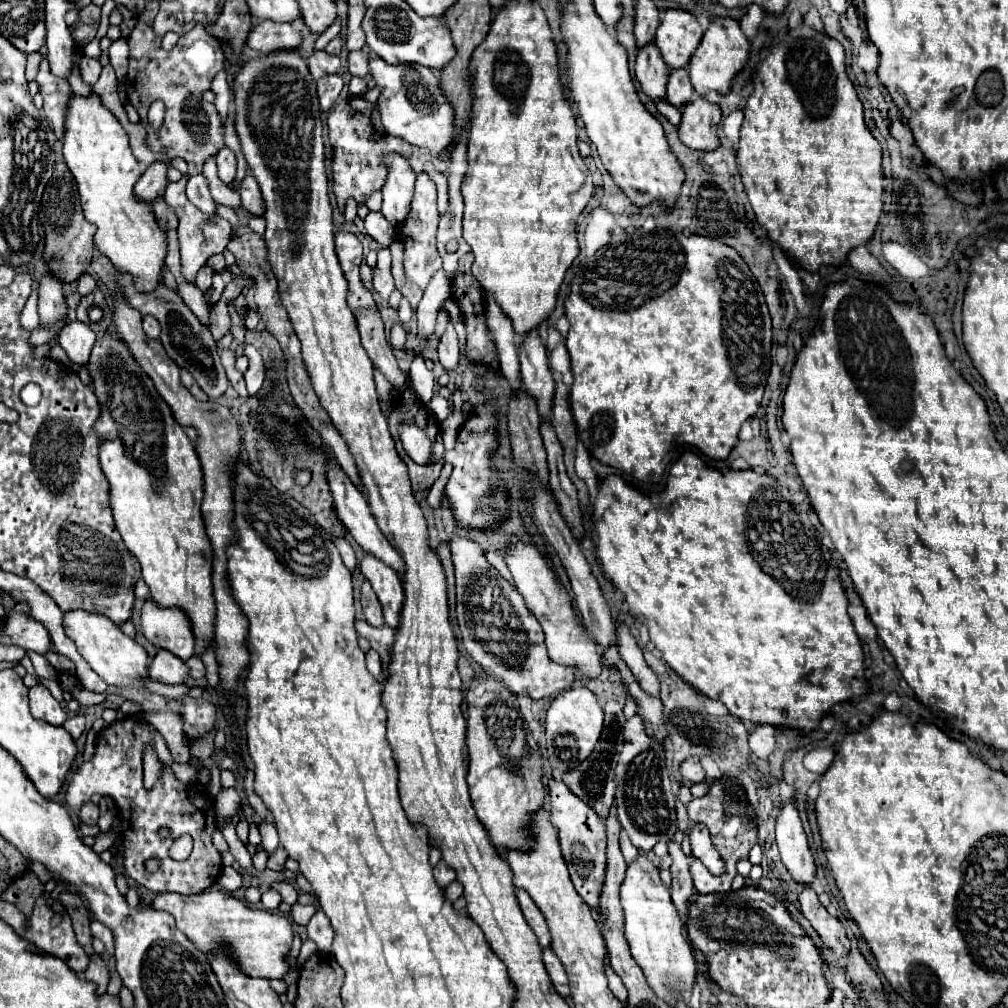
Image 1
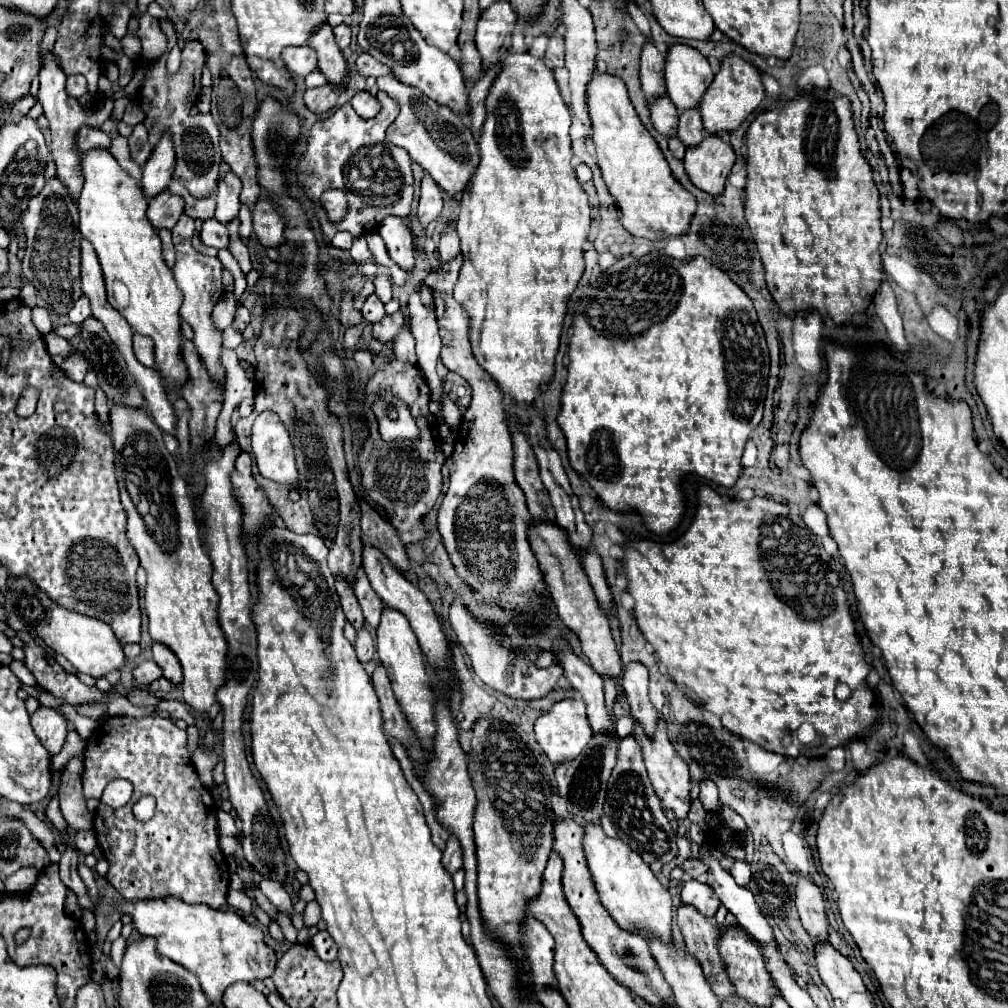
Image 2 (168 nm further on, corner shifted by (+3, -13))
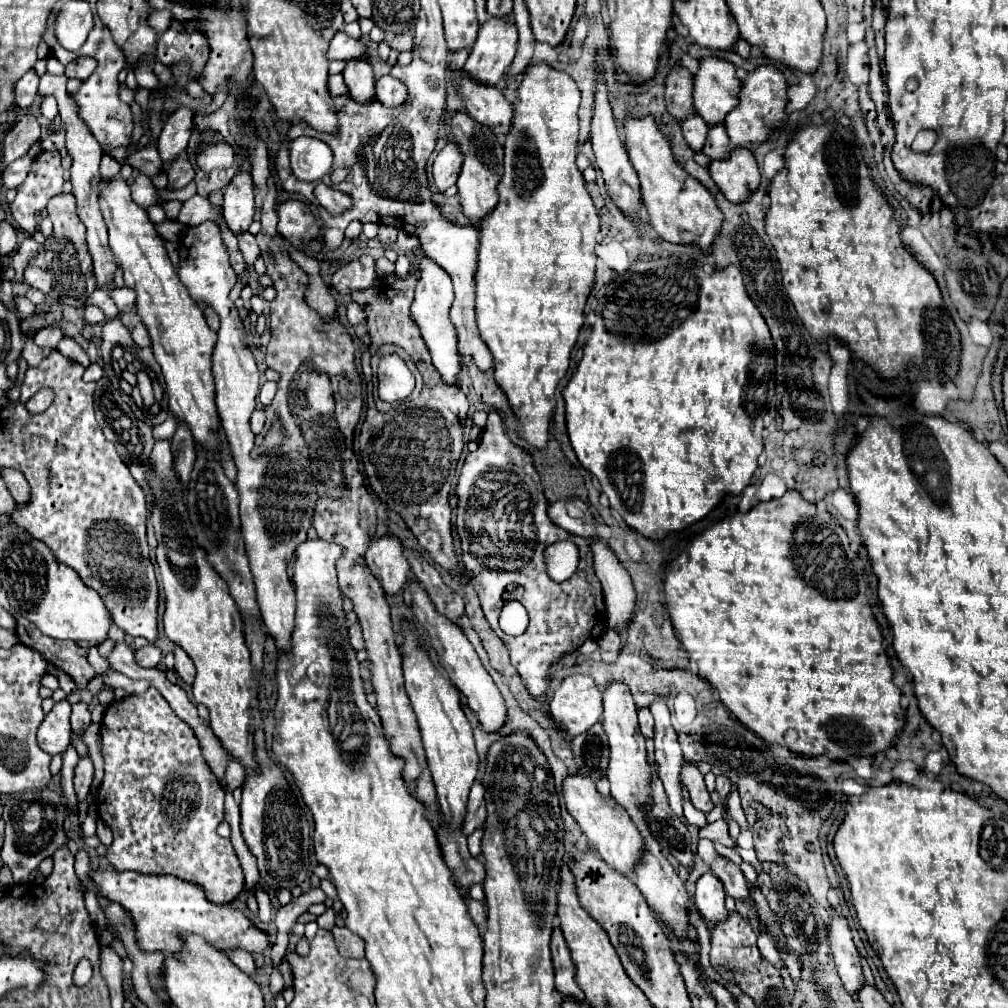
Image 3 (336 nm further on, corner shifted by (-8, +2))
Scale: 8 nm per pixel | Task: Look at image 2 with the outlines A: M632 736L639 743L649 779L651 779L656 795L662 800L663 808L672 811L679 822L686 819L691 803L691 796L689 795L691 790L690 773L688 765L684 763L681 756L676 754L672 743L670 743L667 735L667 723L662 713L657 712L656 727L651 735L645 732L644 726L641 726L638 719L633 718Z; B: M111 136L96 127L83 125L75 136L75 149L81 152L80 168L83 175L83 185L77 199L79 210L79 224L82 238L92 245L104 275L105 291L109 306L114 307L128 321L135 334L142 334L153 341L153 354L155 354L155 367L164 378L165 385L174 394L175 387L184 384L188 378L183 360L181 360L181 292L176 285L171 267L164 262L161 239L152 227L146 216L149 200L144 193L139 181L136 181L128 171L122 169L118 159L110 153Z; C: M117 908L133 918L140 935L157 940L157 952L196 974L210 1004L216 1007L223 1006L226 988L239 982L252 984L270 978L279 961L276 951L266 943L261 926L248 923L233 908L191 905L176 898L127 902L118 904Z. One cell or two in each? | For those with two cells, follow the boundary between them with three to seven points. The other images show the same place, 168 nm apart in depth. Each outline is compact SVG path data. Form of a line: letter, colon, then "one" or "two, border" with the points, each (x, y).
A: one
B: two, border (108, 148), (93, 146), (81, 152)
C: one

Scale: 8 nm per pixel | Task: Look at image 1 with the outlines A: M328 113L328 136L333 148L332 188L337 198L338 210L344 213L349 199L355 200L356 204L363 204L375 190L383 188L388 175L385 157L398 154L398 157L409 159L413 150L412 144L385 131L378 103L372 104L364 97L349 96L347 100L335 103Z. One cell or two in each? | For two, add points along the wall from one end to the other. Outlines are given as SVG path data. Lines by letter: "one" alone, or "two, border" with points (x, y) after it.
A: one

